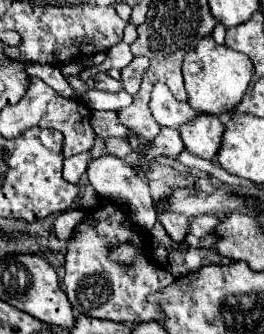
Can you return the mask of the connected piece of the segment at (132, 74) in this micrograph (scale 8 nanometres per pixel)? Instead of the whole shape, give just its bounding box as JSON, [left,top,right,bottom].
[121,56,149,94]

